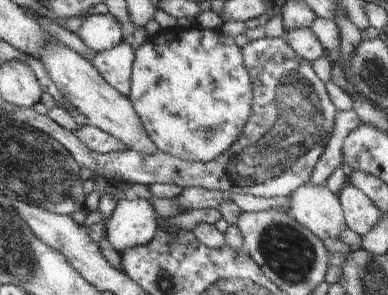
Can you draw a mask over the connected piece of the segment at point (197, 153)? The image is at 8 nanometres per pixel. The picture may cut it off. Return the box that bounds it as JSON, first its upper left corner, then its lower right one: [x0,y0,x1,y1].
[129,26,253,162]

